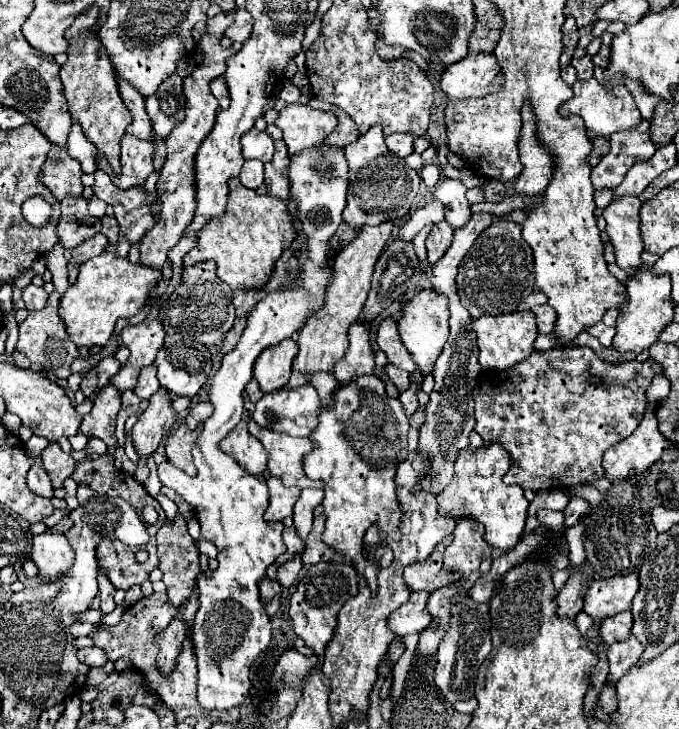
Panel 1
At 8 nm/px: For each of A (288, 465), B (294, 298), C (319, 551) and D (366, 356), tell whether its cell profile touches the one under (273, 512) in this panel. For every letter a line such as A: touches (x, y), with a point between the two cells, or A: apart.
A: touches (283, 483)
B: touches (267, 505)
C: apart
D: apart

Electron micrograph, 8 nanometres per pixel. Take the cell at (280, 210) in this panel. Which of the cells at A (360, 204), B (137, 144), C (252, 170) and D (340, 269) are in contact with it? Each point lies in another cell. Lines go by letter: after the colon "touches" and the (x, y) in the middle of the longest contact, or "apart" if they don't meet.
A: apart
B: apart
C: touches (244, 186)
D: apart

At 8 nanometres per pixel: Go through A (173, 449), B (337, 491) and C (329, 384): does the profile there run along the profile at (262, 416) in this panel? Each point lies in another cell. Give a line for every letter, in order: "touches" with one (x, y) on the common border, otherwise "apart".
A: apart
B: touches (317, 417)
C: touches (316, 391)

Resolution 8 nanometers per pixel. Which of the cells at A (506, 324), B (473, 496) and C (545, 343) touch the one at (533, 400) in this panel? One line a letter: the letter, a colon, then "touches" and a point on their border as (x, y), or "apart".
A: touches (509, 368)
B: touches (509, 465)
C: touches (545, 351)

